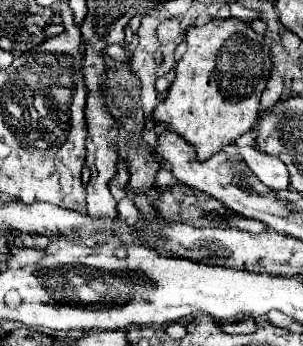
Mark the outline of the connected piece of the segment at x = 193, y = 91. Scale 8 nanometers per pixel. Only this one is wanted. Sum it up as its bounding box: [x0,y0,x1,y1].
[154,17,272,159]

